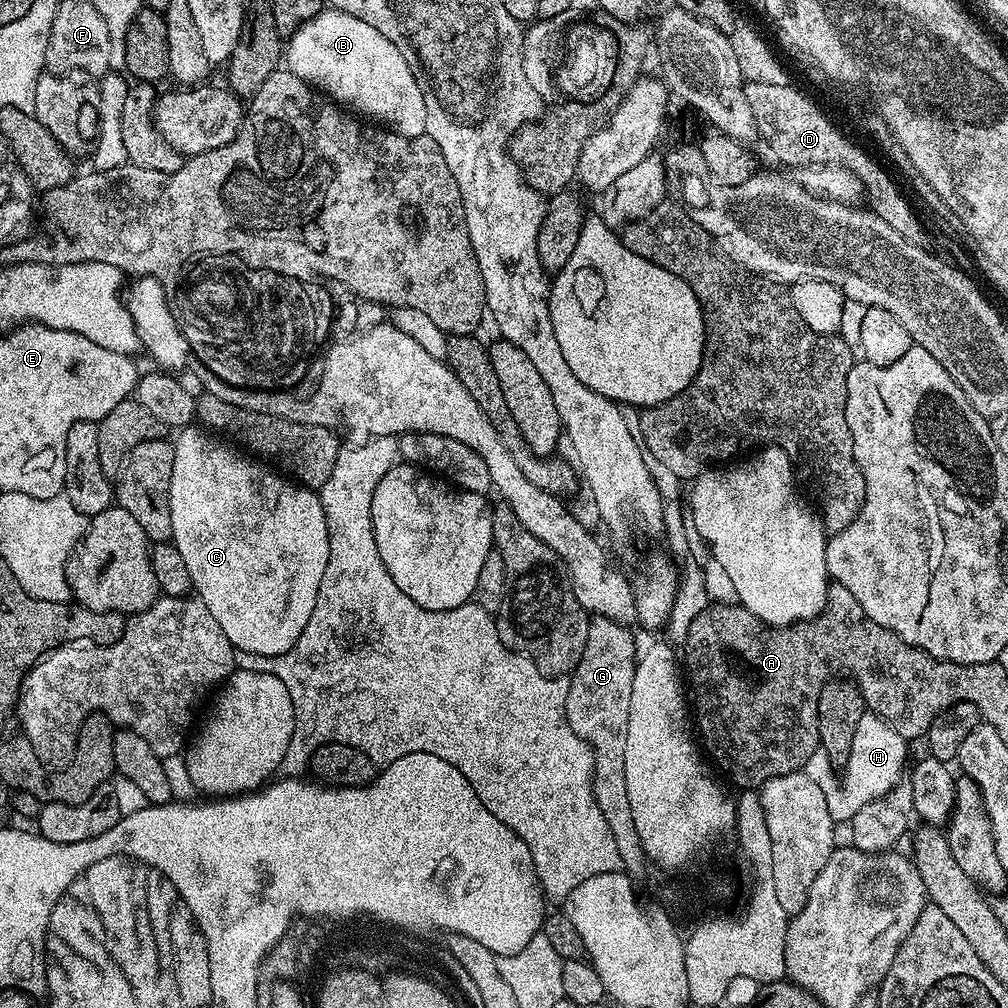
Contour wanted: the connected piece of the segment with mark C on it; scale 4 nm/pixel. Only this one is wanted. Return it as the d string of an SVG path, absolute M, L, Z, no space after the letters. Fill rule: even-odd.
M189 426L179 429L174 443L174 474L170 478L170 522L172 523L171 543L176 545L178 554L182 554L186 562L186 570L190 570L190 578L195 595L214 614L214 622L222 626L222 634L230 638L237 652L249 652L259 656L281 656L286 654L298 642L302 630L306 630L306 622L310 622L310 614L314 614L314 602L318 602L318 586L322 586L322 574L326 574L326 562L330 558L330 538L326 526L326 514L322 510L319 495L313 489L305 488L291 479L285 478L279 471L255 464L235 452L231 443L217 438L211 431L200 426Z

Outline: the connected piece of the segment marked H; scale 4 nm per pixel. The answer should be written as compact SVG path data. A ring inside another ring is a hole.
M865 714L854 730L854 742L850 746L850 758L842 765L844 777L840 784L832 780L826 784L828 809L833 821L848 822L860 807L884 796L905 775L904 759L908 756L909 741L901 738L880 716Z

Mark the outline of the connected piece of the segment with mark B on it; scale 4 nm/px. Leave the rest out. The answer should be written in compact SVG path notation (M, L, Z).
M328 6L310 18L310 22L287 37L286 67L337 105L385 129L406 138L426 133L426 102L406 58L398 54L394 42L382 38L374 26L362 22L362 18L354 18L354 14Z

